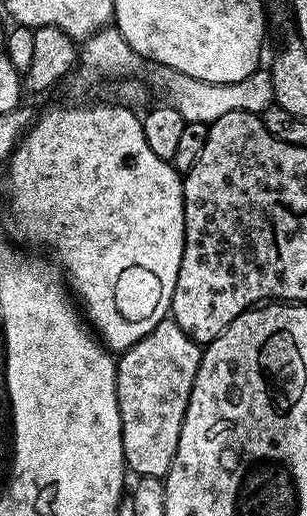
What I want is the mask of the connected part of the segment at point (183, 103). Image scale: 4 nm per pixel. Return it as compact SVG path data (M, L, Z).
M156 68L154 81L167 93L166 99L170 106L176 108L187 123L211 124L231 112L251 112L261 114L266 108L274 104L274 85L268 70L258 69L243 81L211 83L199 81L198 78L188 77L169 68Z

